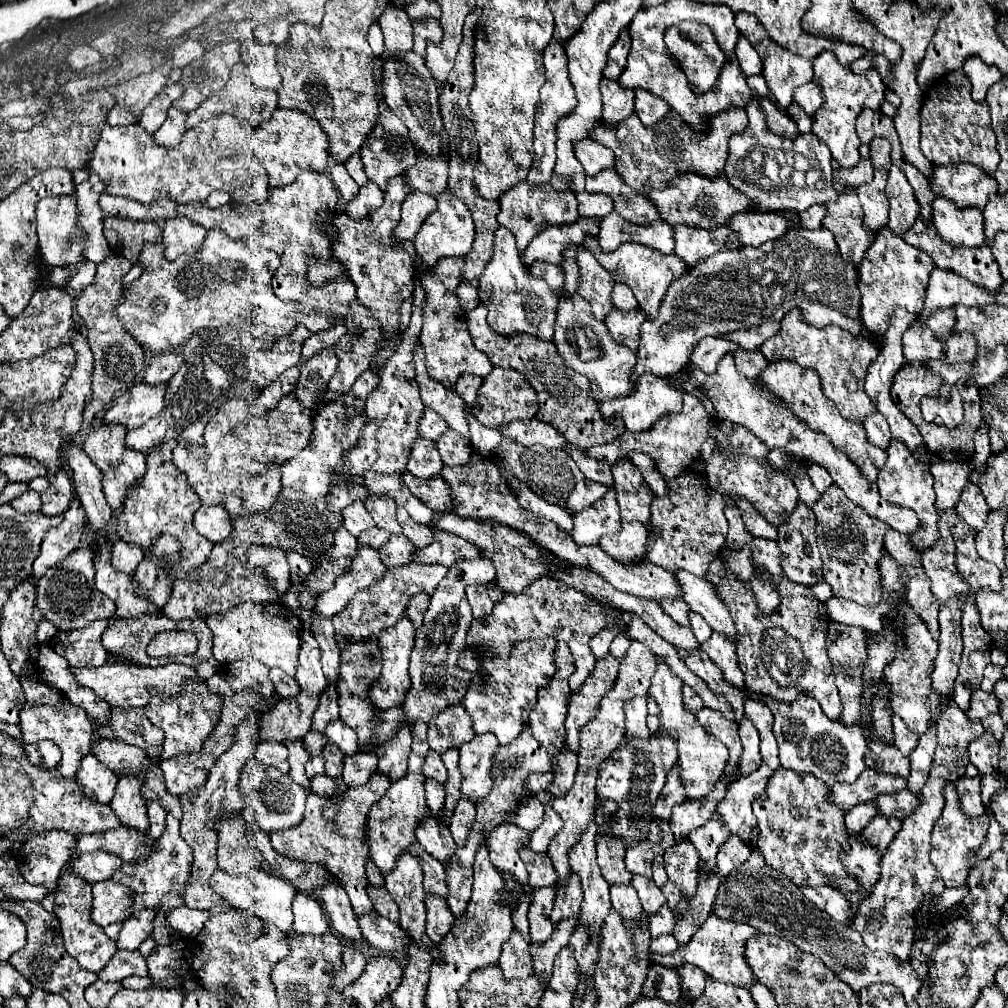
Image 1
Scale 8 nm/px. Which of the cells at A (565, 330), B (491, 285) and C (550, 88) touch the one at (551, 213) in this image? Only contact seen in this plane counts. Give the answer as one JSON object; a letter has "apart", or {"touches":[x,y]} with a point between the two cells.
{"A":"apart","B":{"touches":[513,235]},"C":{"touches":[536,183]}}

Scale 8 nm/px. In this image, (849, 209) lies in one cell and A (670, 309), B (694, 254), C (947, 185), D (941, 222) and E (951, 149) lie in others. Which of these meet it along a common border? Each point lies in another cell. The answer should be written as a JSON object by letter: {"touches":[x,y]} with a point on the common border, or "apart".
{"A":{"touches":[838,247]},"B":"apart","C":"apart","D":"apart","E":"apart"}

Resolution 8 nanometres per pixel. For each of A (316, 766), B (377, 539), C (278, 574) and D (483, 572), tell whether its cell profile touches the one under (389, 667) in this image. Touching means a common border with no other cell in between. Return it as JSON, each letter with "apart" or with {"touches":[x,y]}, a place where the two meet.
{"A":"apart","B":"apart","C":"apart","D":{"touches":[408,668]}}

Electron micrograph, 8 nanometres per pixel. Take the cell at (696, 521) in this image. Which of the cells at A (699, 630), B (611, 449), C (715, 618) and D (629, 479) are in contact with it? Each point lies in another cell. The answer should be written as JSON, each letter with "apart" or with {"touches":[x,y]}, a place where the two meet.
{"A":"apart","B":{"touches":[679,475]},"C":{"touches":[690,572]},"D":{"touches":[650,508]}}

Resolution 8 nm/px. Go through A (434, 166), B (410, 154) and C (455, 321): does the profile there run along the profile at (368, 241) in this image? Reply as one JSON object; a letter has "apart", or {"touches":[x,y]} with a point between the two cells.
{"A":{"touches":[407,182]},"B":{"touches":[391,178]},"C":{"touches":[414,269]}}

